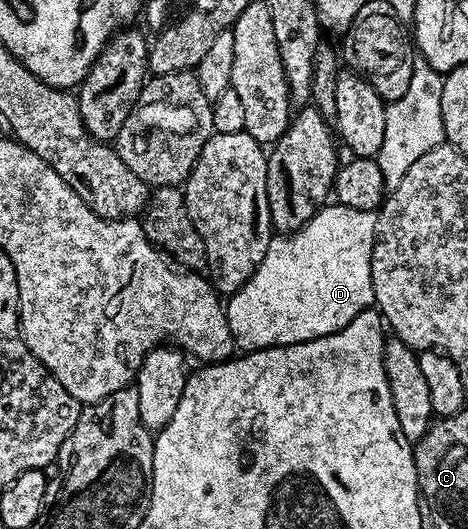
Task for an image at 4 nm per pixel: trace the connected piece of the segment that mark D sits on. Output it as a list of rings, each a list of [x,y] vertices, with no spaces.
[[[324,206],[303,228],[286,236],[276,235],[261,266],[226,301],[225,311],[236,349],[256,352],[262,348],[276,348],[282,344],[300,344],[313,338],[339,332],[357,314],[368,311],[375,304],[371,259],[375,245],[375,212],[353,210],[342,206]]]

